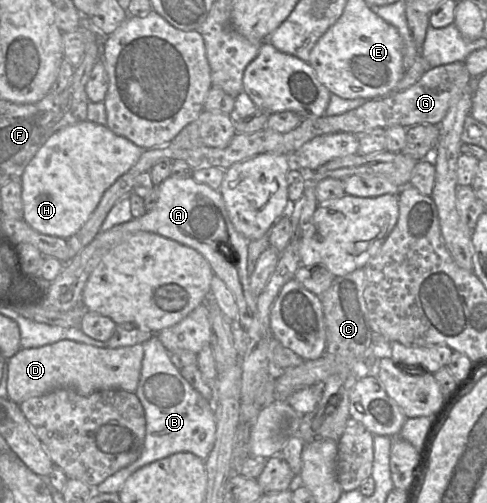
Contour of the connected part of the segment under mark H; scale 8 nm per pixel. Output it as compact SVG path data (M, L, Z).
M82 121L72 125L65 126L53 133L47 141L39 148L34 157L30 160L21 176L23 219L36 231L50 236L61 237L64 239L74 235L83 224L89 219L97 205L99 204L104 192L124 173L126 173L139 159L141 153L146 150L125 137L118 136L107 126L100 125L90 121Z

